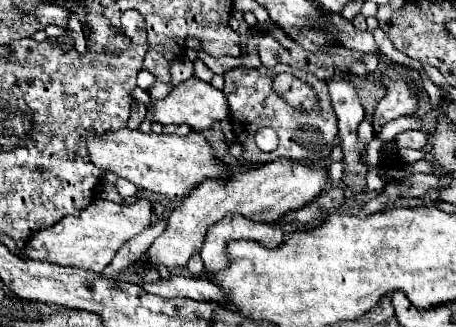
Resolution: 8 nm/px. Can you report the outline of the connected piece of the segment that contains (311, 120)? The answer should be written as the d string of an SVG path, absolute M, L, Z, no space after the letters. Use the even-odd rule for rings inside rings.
M277 64L275 68L265 68L265 66L243 68L243 66L239 66L239 68L233 68L233 70L225 72L223 76L225 76L223 92L227 94L229 108L231 108L231 126L233 126L233 132L237 136L237 140L245 148L243 158L247 162L263 164L263 162L269 162L269 160L277 160L281 156L287 156L287 158L293 158L293 160L297 160L297 158L327 160L329 158L333 142L337 138L337 118L335 118L335 110L331 106L331 98L329 98L325 80L319 80L315 74L309 74L309 72L305 72L297 66L289 66L289 64ZM281 72L289 72L297 78L301 78L301 80L309 80L313 90L319 96L319 108L313 110L313 112L299 112L299 110L293 110L287 102L283 102L273 92L271 84L267 82L275 74L281 74ZM265 126L273 128L279 136L279 146L277 146L275 152L263 152L255 144L257 130L261 130Z

